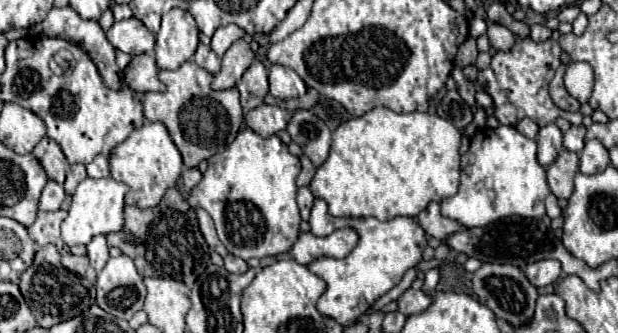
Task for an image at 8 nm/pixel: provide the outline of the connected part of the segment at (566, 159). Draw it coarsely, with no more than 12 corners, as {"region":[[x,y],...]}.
{"region":[[561,150],[547,168],[547,182],[557,198],[573,194],[579,156]]}

